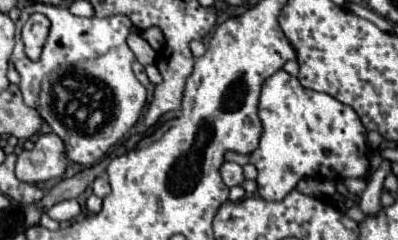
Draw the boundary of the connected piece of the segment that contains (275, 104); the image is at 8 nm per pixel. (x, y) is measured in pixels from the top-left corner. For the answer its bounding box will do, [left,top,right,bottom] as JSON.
[226,70,366,200]

